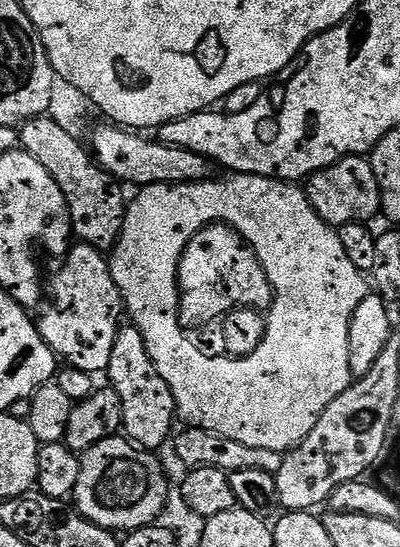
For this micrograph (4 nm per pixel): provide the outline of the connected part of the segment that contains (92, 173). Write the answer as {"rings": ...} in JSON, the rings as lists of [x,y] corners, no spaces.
{"rings":[[[49,114],[36,116],[19,125],[19,132],[19,147],[38,158],[38,162],[50,170],[54,182],[58,182],[70,210],[73,237],[81,244],[89,244],[101,250],[115,248],[120,231],[124,229],[126,211],[125,189],[121,181],[96,163],[95,155],[86,147],[85,141],[83,144],[76,137],[78,135],[75,131],[63,129]]]}

